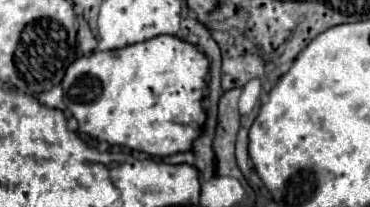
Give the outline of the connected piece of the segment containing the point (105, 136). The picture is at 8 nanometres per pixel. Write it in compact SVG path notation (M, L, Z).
M165 34L165 36L155 36L155 38L147 40L147 42L131 44L131 46L119 48L119 50L105 50L105 52L103 50L95 50L95 52L87 54L87 56L81 56L81 58L77 58L71 64L71 68L67 68L65 78L63 78L61 84L63 84L63 92L65 92L65 104L73 112L73 116L77 118L81 132L85 132L91 138L97 138L101 142L107 142L111 146L127 146L131 150L139 150L139 152L145 152L145 154L151 154L151 156L165 158L165 156L171 156L171 154L177 154L177 152L191 150L193 148L193 140L203 134L203 126L207 122L207 112L203 108L203 92L207 88L207 82L205 82L207 74L209 74L209 60L207 60L207 56L203 52L197 50L197 46L193 46L187 40L181 40L177 36Z

